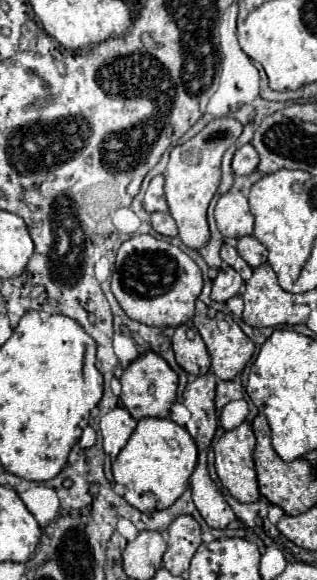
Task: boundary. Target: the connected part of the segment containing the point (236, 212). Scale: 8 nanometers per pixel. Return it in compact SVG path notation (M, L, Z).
M229 190L217 200L215 220L225 238L243 238L253 234L253 214L245 194L239 190Z

